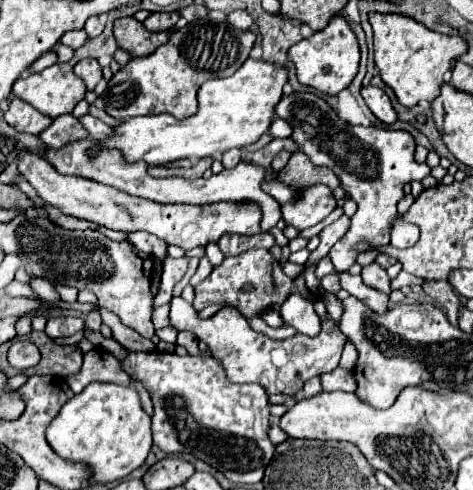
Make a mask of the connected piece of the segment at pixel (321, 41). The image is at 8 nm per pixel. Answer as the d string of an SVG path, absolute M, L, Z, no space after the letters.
M336 16L324 30L312 34L310 38L304 38L290 50L290 62L296 66L296 74L300 84L310 86L318 92L324 92L328 96L338 96L348 84L354 80L358 72L360 62L360 50L354 32L350 30L348 22L342 16Z

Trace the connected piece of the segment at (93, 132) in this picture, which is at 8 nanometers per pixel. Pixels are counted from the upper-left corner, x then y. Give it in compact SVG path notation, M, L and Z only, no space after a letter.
M90 114L84 116L84 118L80 118L80 122L82 122L84 128L90 132L88 138L92 138L92 140L104 140L104 138L112 136L112 128L110 128L108 124L104 124L102 120L90 116Z

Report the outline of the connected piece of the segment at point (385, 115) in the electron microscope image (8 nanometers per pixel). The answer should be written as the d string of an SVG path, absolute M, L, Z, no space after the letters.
M366 86L362 88L362 96L366 106L372 110L372 114L384 122L384 124L394 124L396 122L396 112L390 104L390 98L384 94L384 90L376 88L376 86Z

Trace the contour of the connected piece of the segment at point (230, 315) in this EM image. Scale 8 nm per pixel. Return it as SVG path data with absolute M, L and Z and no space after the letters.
M180 296L172 298L170 306L170 324L176 330L192 332L198 340L206 342L210 354L222 360L230 382L258 382L268 394L298 394L312 376L320 376L338 368L342 348L346 344L344 334L336 328L330 316L322 318L322 330L314 338L296 334L286 340L272 340L266 334L254 332L248 326L248 320L236 308L222 308L216 312L216 316L200 318L192 304L184 302Z

